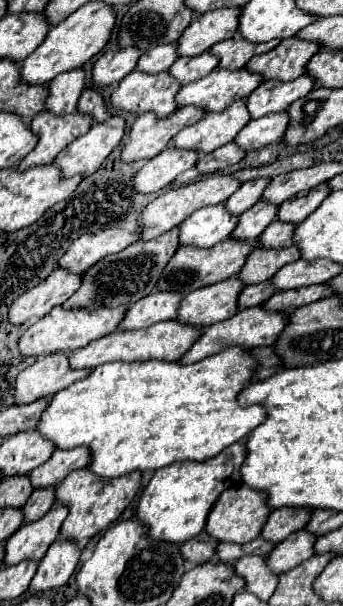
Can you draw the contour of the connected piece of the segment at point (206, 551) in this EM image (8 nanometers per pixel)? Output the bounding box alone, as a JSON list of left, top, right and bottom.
[180,531,218,565]

